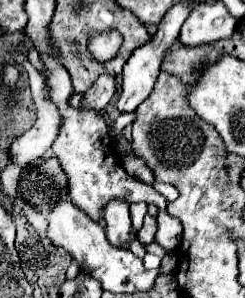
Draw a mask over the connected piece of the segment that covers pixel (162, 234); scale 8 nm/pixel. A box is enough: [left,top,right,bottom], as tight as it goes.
[155,214,183,251]

